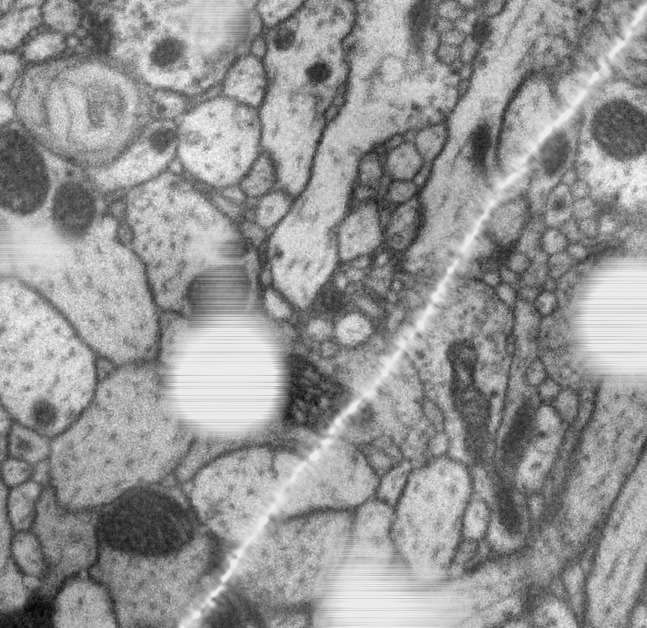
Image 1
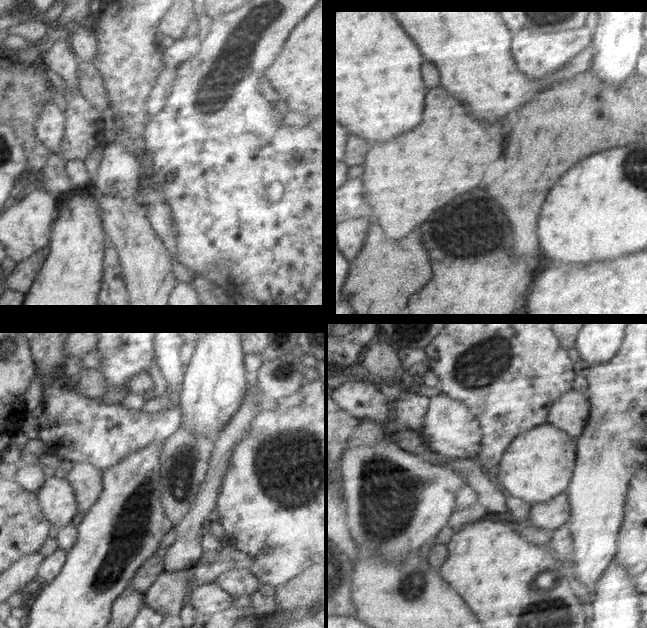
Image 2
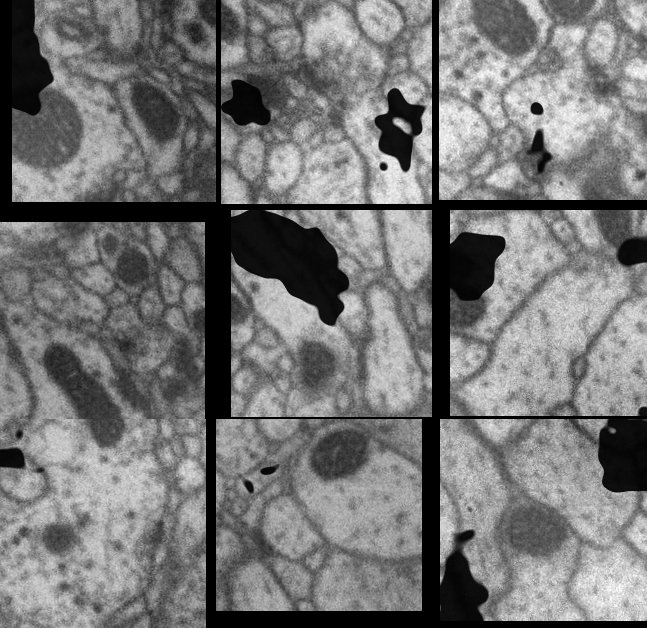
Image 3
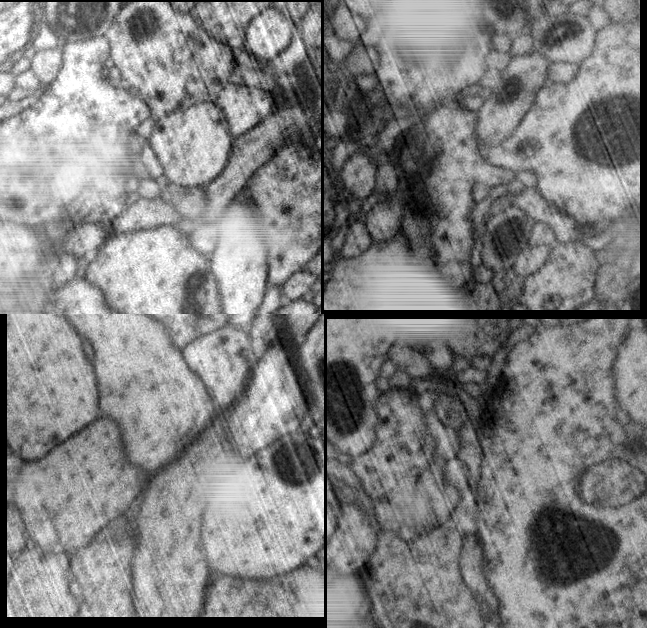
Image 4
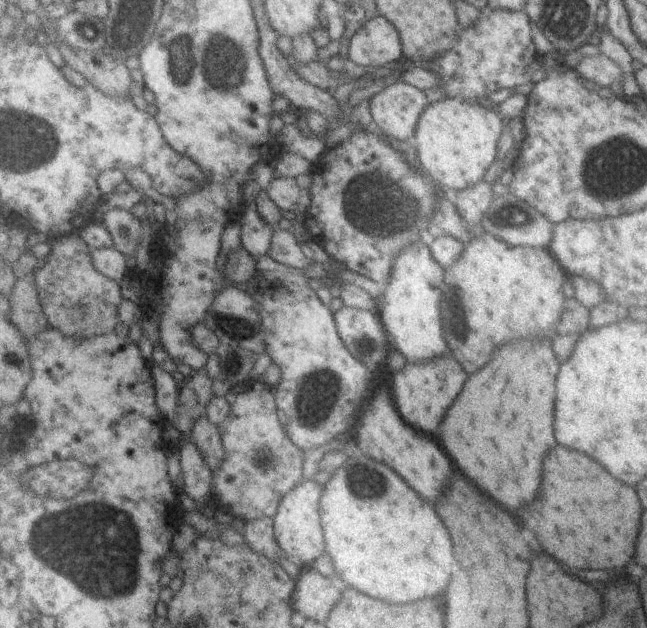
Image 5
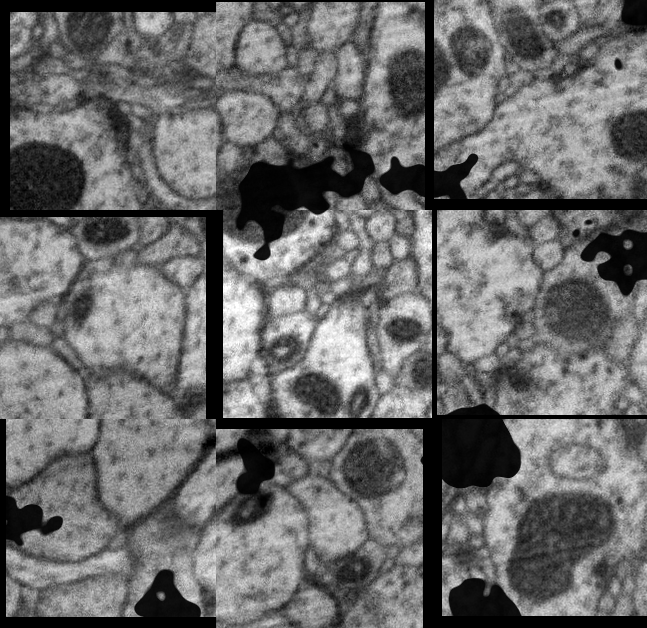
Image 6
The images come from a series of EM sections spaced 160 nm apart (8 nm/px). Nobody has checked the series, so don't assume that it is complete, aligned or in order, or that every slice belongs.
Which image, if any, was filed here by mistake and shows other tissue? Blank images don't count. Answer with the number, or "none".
none

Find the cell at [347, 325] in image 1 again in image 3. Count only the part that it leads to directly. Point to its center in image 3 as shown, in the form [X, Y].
[352, 313]

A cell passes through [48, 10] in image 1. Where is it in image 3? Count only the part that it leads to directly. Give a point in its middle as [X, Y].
[601, 45]

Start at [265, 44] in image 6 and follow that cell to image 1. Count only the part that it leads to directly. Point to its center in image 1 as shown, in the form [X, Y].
[278, 1]

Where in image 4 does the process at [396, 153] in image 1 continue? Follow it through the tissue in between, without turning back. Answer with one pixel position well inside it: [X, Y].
[357, 177]

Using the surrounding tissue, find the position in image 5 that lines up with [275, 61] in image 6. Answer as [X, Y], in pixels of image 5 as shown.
[364, 59]

